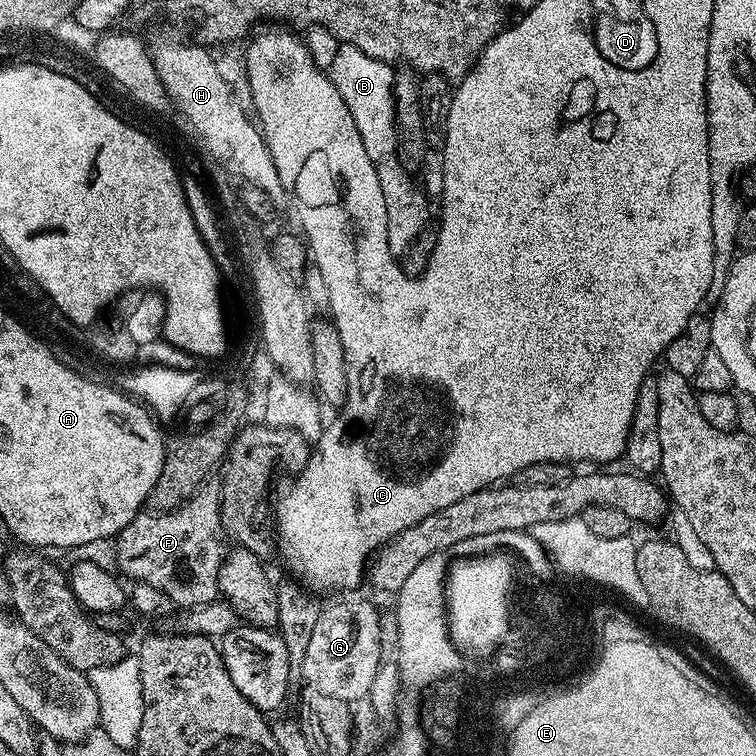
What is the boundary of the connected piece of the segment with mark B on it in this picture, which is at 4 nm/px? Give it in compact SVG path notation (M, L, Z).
M341 44L338 54L334 54L334 62L330 75L338 94L342 94L342 102L354 116L354 126L358 126L358 135L362 138L362 146L366 146L366 154L377 162L395 157L398 152L398 133L396 130L396 100L392 96L394 83L393 65L382 62L378 58L370 58L353 44Z

